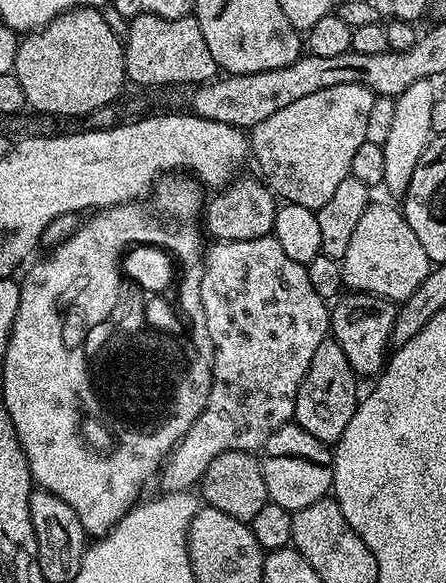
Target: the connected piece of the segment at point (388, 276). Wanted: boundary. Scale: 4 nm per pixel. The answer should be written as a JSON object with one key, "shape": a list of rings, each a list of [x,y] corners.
{"shape":[[[370,203],[366,211],[362,211],[362,219],[350,238],[350,247],[346,247],[342,268],[344,284],[352,293],[368,293],[399,303],[418,291],[422,279],[426,279],[430,271],[430,262],[422,243],[418,243],[418,235],[414,235],[397,206],[395,209],[392,205]]]}

